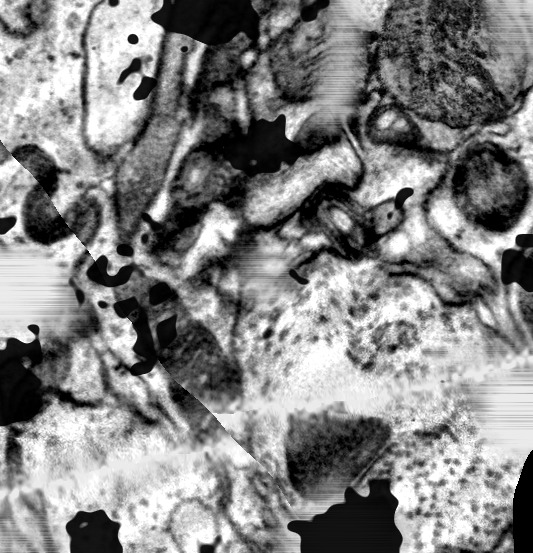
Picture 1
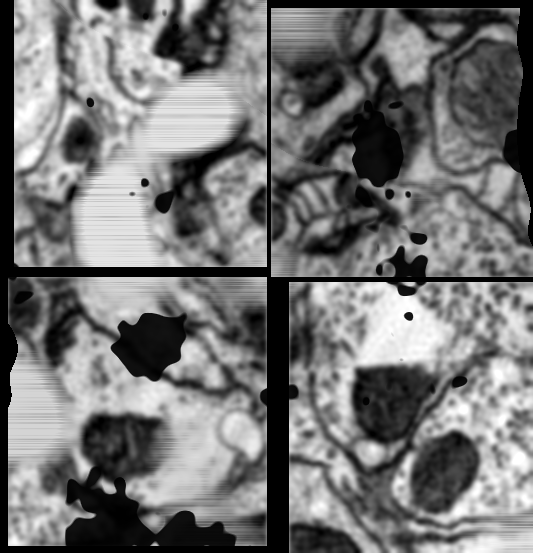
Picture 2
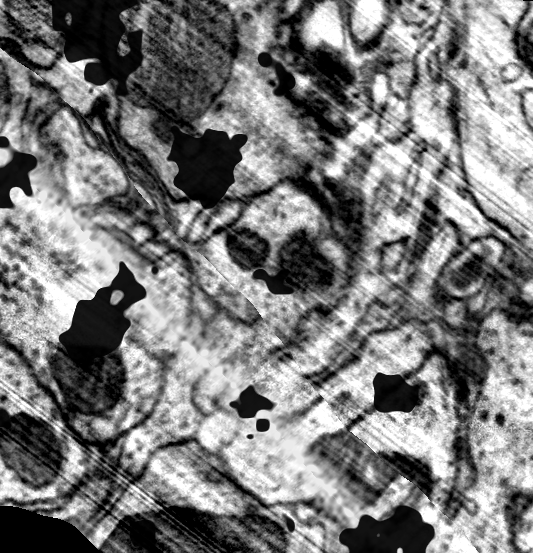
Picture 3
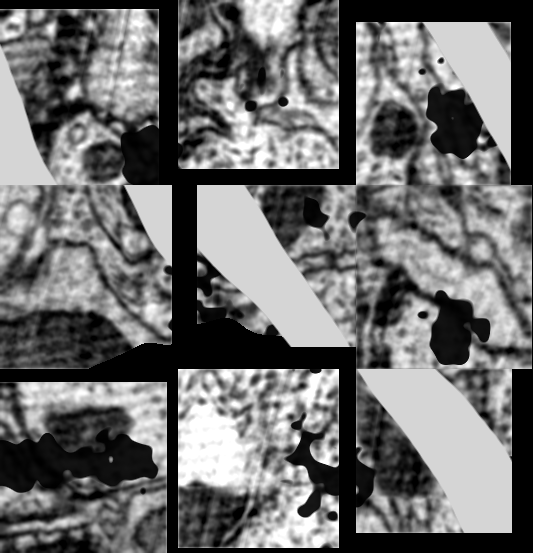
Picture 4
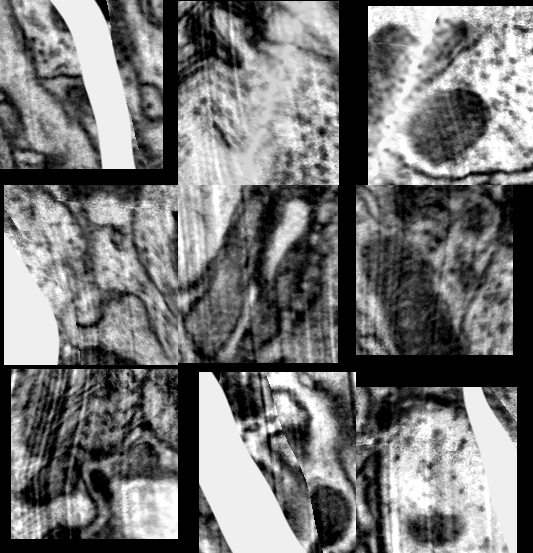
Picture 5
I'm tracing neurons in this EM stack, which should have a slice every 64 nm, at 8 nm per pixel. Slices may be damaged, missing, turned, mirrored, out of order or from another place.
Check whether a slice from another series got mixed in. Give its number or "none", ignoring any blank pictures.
none

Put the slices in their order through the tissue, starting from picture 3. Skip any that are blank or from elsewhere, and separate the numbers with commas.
3, 2, 4, 5, 1

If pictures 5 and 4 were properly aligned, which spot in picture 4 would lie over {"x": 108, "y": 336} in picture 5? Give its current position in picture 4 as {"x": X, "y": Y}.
{"x": 55, "y": 296}

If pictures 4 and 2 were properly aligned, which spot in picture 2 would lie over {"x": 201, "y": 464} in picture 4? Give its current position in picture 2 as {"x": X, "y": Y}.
{"x": 394, "y": 343}

